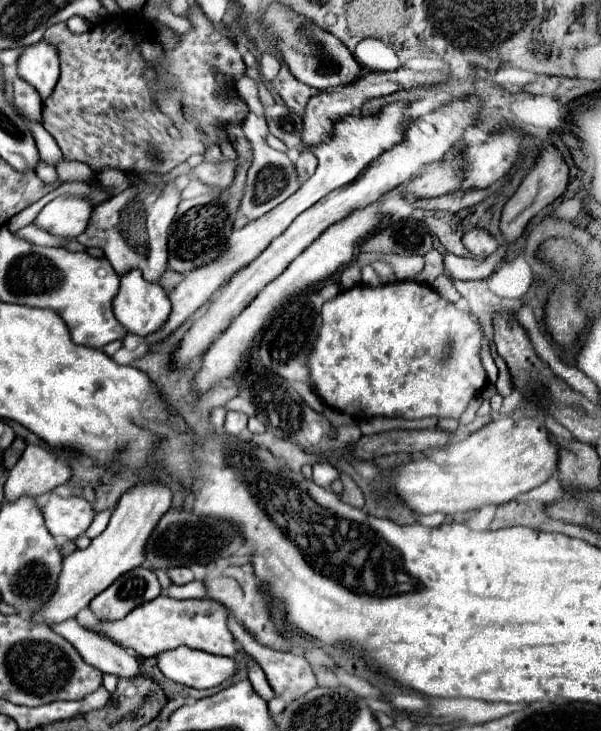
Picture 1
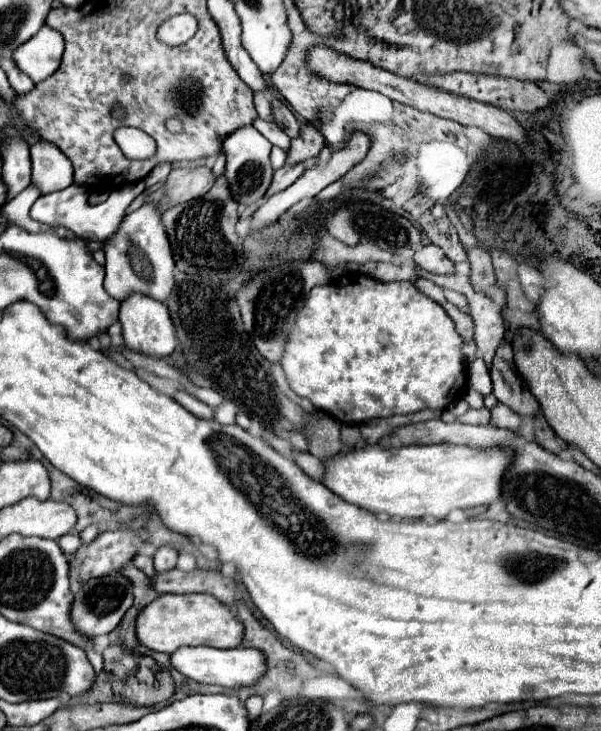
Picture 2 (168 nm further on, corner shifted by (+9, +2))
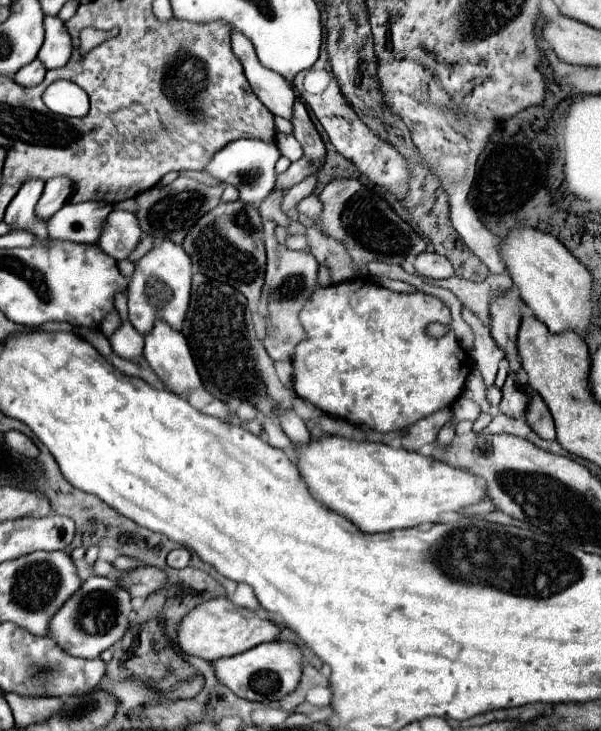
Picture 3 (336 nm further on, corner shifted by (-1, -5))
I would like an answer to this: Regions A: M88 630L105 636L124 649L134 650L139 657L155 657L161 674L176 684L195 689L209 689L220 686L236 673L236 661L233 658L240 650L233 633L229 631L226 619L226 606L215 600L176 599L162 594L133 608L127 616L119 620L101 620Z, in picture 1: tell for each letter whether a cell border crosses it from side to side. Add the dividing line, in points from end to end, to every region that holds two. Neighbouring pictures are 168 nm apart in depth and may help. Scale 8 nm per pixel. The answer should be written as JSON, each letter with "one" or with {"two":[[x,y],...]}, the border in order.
{"A":{"two":[[154,656],[158,652],[185,645],[232,658]]}}

